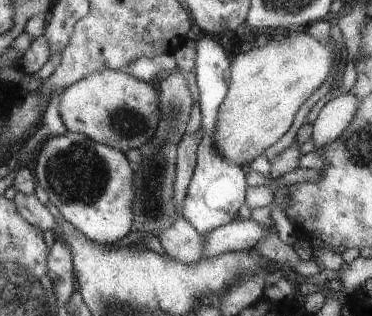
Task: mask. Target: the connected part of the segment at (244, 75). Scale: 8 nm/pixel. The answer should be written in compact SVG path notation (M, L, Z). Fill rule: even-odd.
M307 27L292 29L286 36L270 38L262 48L233 57L230 86L220 105L213 136L223 158L243 167L280 140L300 106L330 76L332 60L332 50L312 38Z

